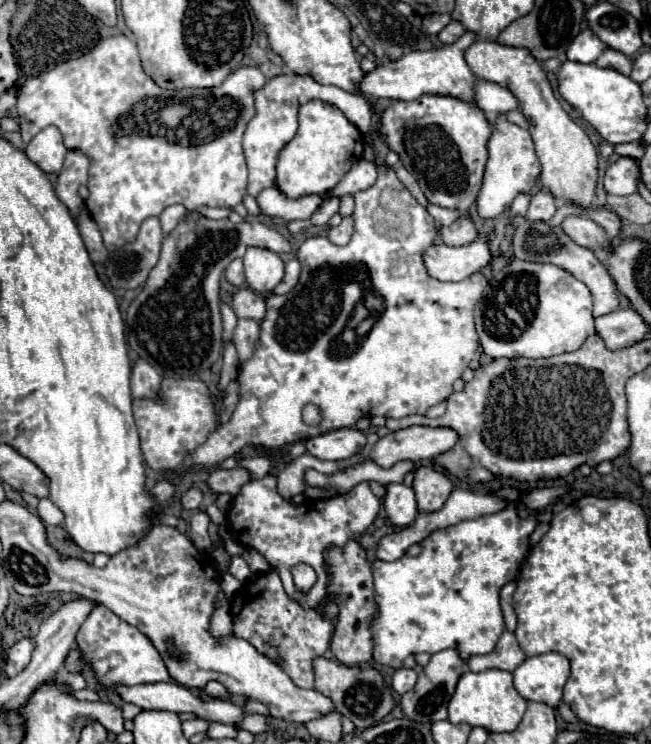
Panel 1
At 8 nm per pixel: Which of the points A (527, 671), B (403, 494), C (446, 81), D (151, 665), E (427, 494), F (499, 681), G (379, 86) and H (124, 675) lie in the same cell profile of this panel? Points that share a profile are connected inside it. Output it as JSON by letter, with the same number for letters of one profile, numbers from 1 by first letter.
{"A":1,"B":2,"C":3,"D":4,"E":5,"F":6,"G":3,"H":4}

